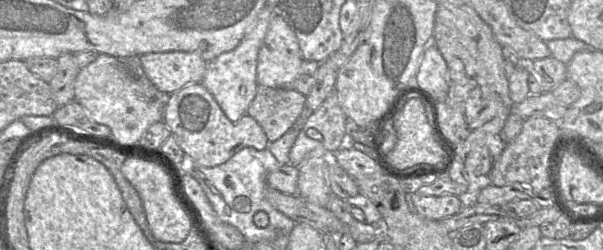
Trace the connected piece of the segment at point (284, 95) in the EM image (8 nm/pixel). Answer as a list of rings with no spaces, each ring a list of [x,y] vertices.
[[[259,86],[247,110],[264,130],[270,143],[287,133],[305,109],[306,96],[293,88]]]

